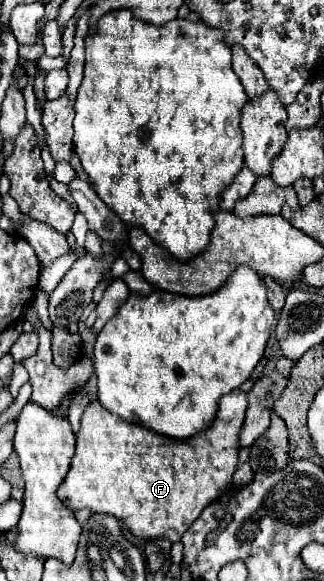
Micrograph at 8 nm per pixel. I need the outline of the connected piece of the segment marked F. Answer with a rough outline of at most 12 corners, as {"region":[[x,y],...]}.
{"region":[[247,396],[191,440],[97,400],[57,496],[173,544],[231,484]]}

